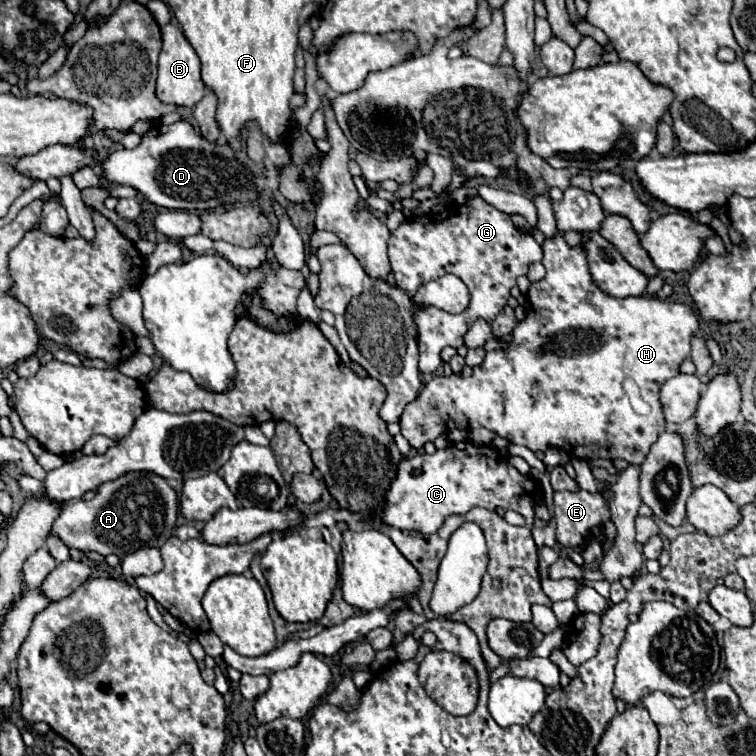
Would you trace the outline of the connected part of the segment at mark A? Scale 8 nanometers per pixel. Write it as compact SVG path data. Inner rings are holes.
M128 472L116 480L104 482L92 500L66 502L52 526L52 534L60 536L68 548L124 558L144 546L160 548L172 536L176 518L178 498L166 478L154 472Z

